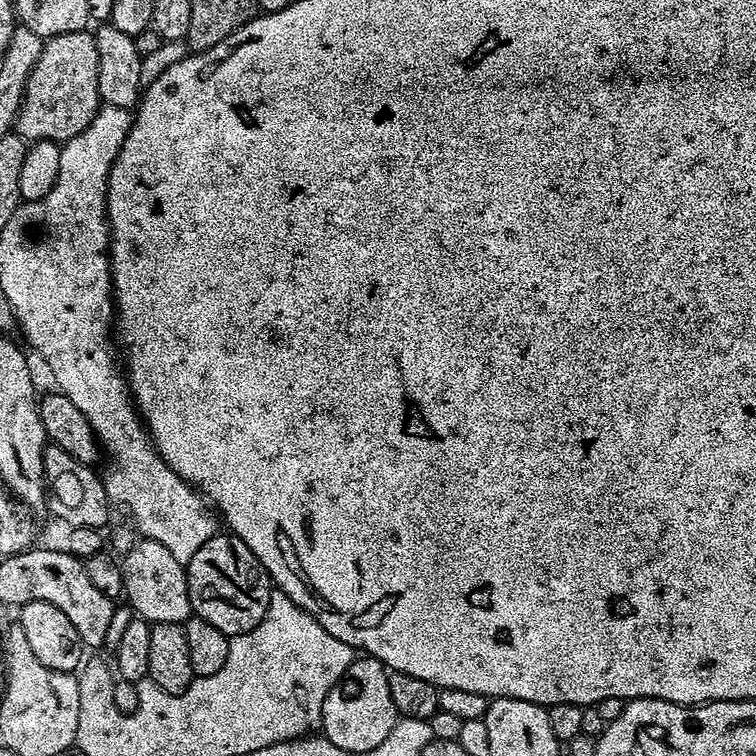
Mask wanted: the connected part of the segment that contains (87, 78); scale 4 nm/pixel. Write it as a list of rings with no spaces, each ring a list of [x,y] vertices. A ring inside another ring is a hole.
[[[91,31],[74,34],[58,34],[49,36],[42,46],[42,54],[38,54],[38,62],[34,62],[34,70],[24,87],[24,100],[16,115],[15,135],[29,142],[37,140],[55,140],[63,142],[74,138],[94,118],[101,106],[98,90],[98,46],[95,35]]]

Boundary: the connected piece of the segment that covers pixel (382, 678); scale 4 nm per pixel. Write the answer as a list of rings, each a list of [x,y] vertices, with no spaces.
[[[361,655],[353,659],[351,666],[342,674],[342,678],[326,694],[326,702],[322,706],[323,739],[334,742],[334,746],[342,746],[342,750],[354,750],[357,754],[362,750],[374,750],[378,742],[394,730],[398,713],[394,706],[394,698],[390,698],[389,669],[381,660],[372,656]]]

